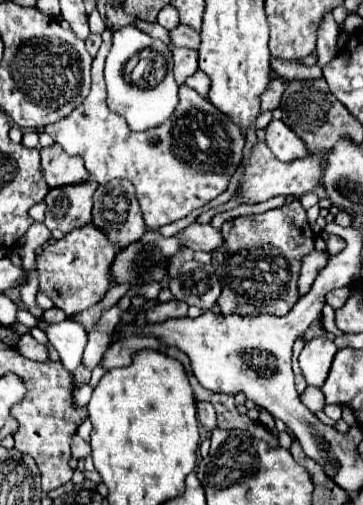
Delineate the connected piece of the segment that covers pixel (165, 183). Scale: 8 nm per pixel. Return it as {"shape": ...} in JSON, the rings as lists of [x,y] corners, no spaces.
{"shape":[[[106,29],[102,33],[100,51],[92,63],[92,89],[88,97],[68,117],[48,125],[46,133],[62,145],[68,155],[80,155],[96,183],[106,185],[112,179],[132,181],[146,229],[160,229],[162,225],[186,217],[228,189],[230,177],[242,161],[246,137],[230,117],[186,85],[178,91],[180,103],[170,119],[140,133],[130,131],[124,117],[110,111],[106,104],[102,69],[110,45],[112,29]]]}

